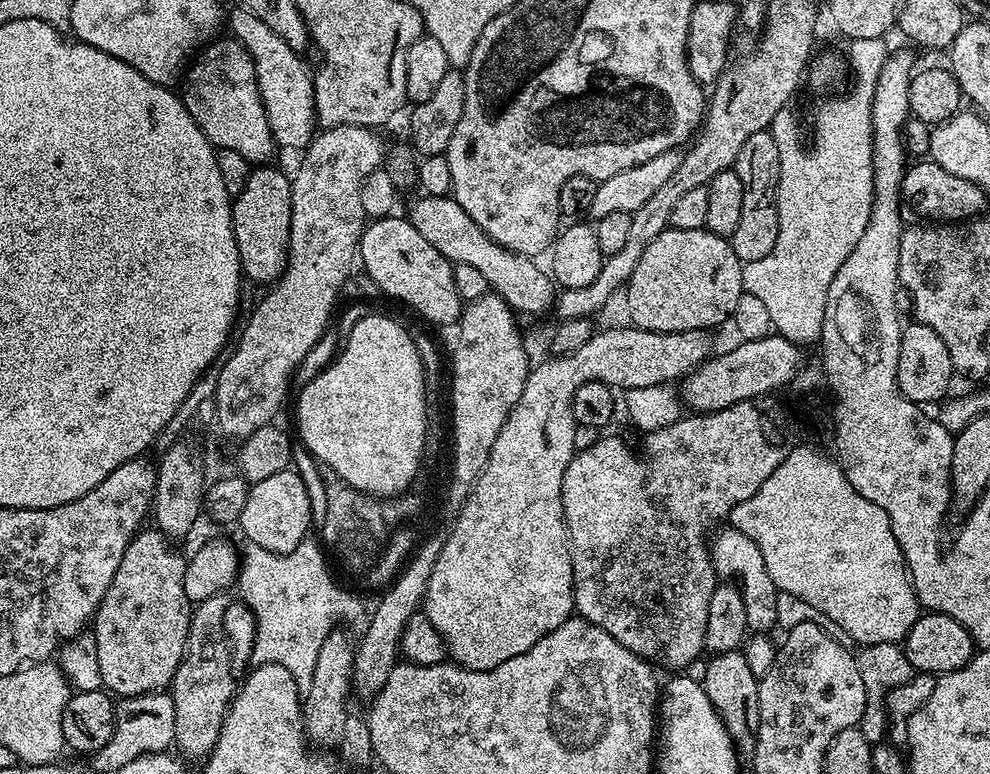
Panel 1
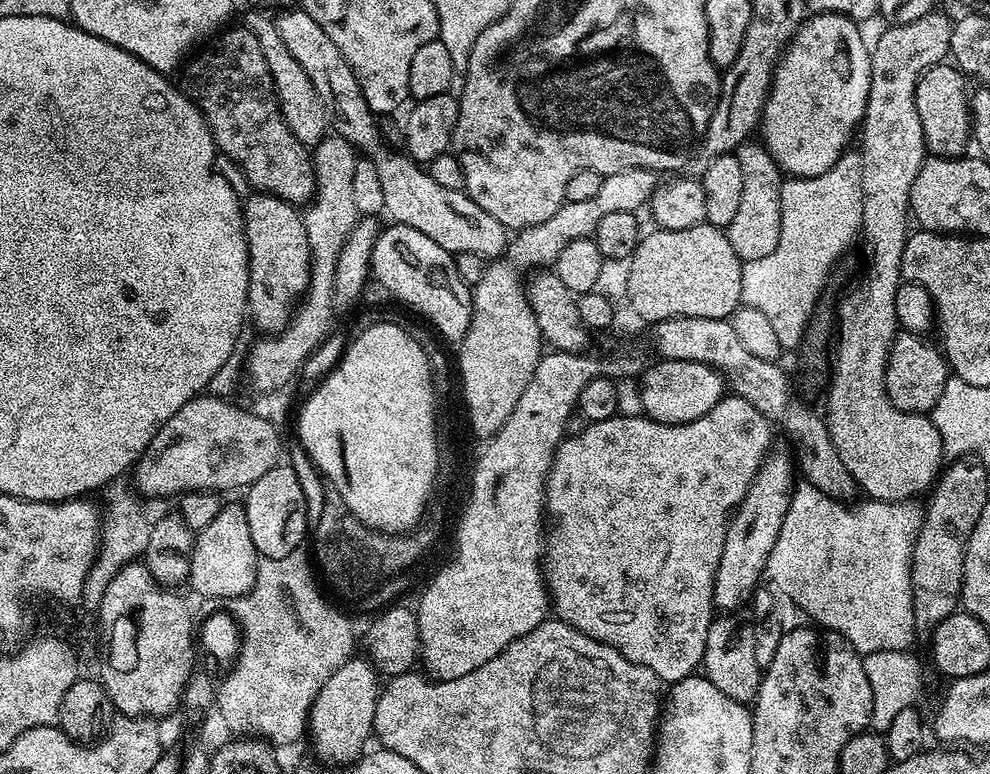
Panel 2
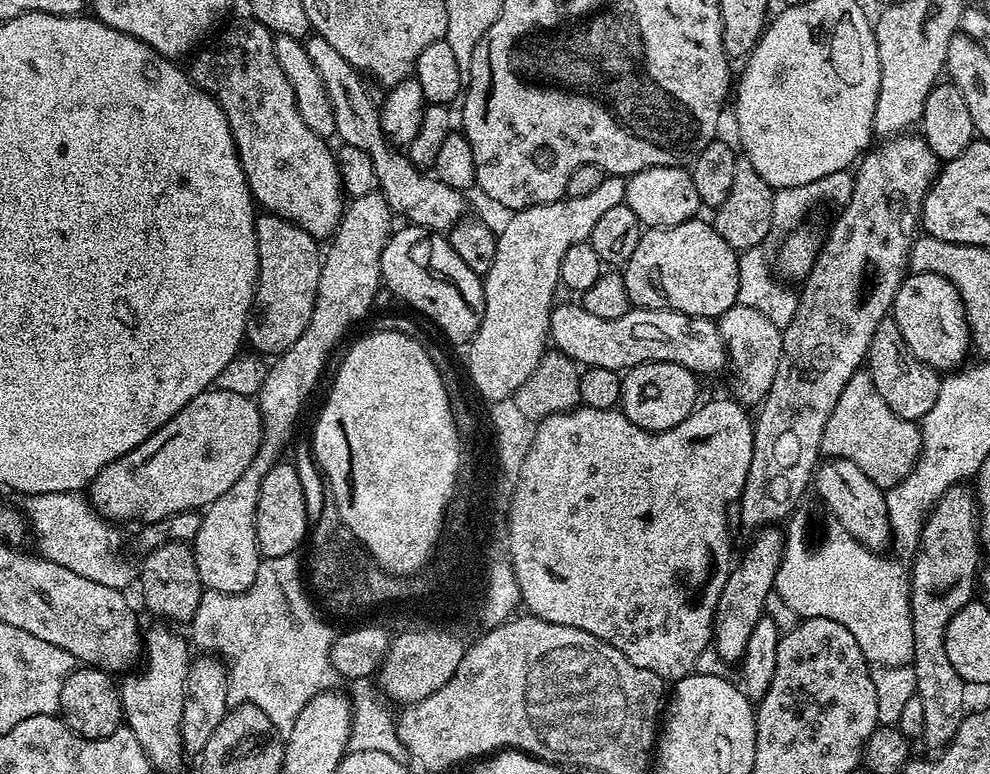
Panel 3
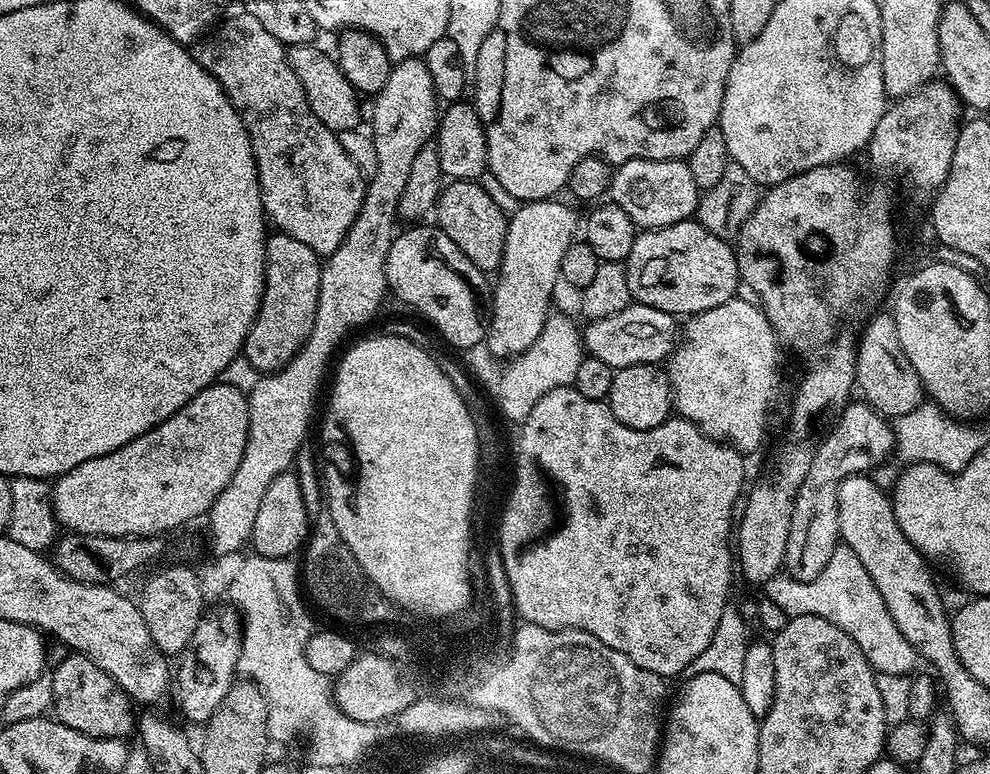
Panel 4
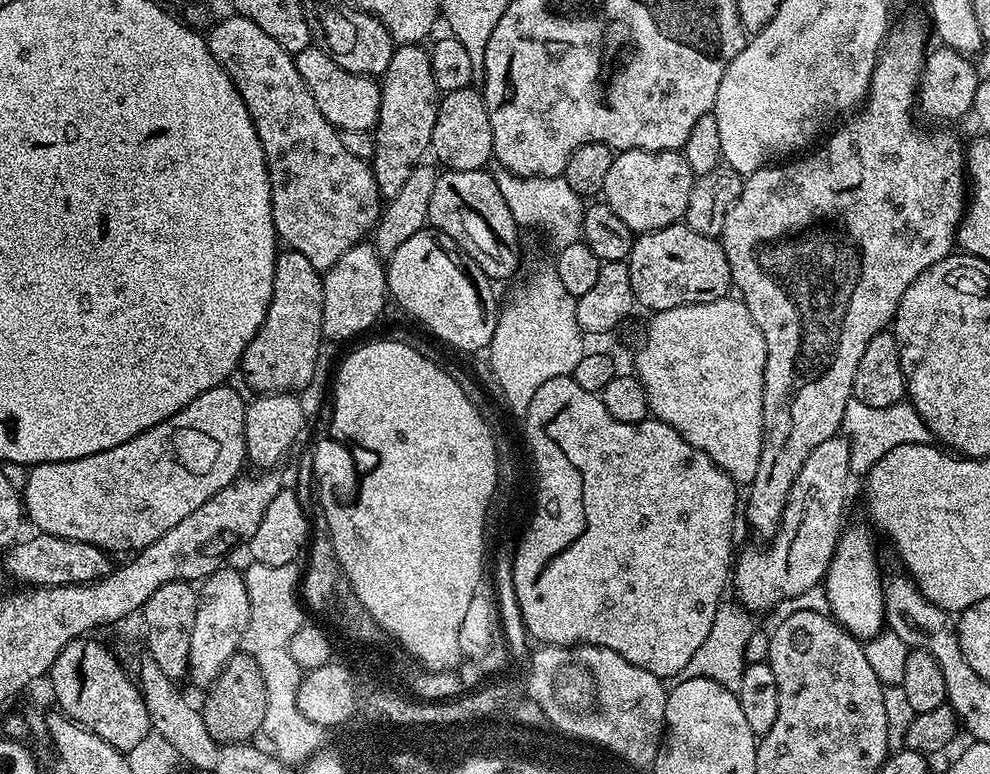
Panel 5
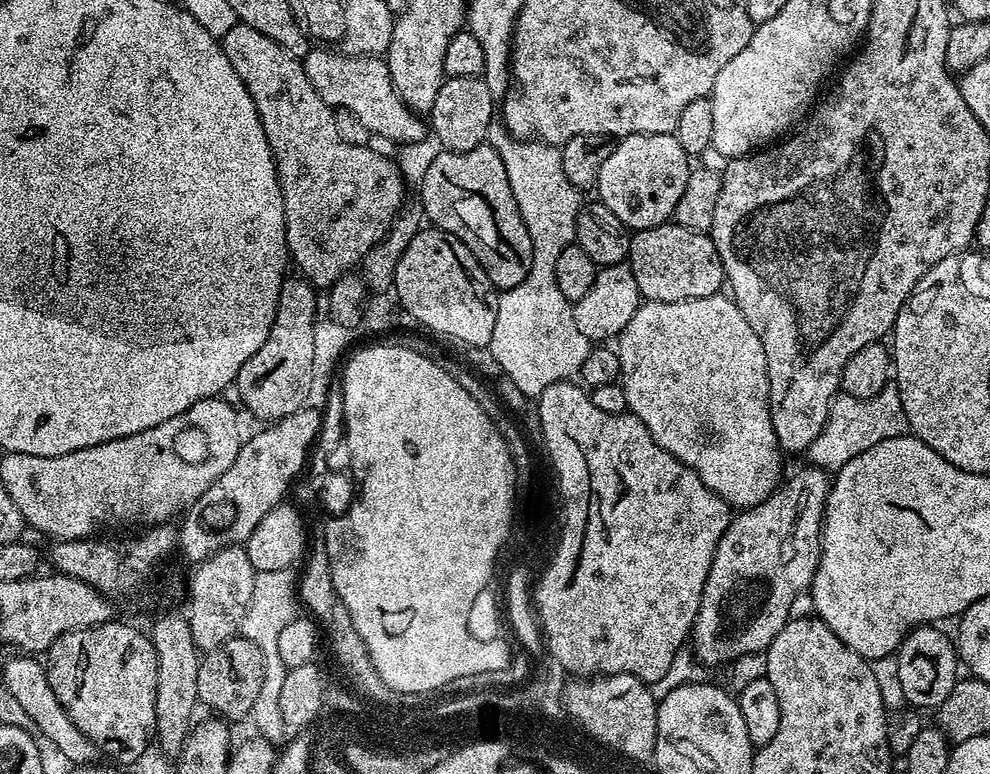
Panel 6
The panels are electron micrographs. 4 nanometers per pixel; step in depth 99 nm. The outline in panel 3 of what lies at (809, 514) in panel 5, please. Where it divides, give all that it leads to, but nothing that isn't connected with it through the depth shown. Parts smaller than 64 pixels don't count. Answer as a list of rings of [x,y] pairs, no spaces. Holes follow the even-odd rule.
[[[861,370],[855,372],[850,382],[846,382],[842,394],[838,394],[838,402],[834,402],[834,410],[822,430],[820,451],[828,458],[855,460],[866,478],[889,489],[895,484],[901,484],[916,468],[916,460],[920,457],[920,426],[917,421],[898,418],[898,414],[894,414],[890,406],[882,402],[882,394],[874,390],[874,382],[867,370]]]

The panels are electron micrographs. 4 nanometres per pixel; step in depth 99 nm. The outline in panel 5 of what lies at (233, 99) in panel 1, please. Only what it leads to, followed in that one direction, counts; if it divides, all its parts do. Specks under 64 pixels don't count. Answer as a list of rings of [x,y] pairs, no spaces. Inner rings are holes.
[[[239,14],[217,19],[208,30],[206,39],[210,54],[214,54],[234,82],[238,94],[242,94],[242,102],[246,102],[246,110],[250,110],[250,118],[258,130],[272,183],[272,213],[277,237],[283,243],[285,240],[291,251],[304,255],[315,268],[332,268],[346,250],[361,243],[367,237],[364,235],[367,232],[369,235],[380,221],[382,197],[371,163],[350,154],[350,150],[342,146],[340,132],[322,118],[314,94],[310,94],[302,74],[298,74],[293,53],[282,50],[266,30]]]

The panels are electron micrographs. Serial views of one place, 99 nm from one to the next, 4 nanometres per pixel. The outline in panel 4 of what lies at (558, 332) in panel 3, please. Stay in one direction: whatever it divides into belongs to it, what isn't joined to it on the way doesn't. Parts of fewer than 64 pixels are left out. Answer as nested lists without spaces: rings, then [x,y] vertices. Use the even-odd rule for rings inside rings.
[[[633,302],[626,310],[622,310],[622,314],[587,321],[582,328],[582,339],[587,355],[602,358],[602,362],[614,370],[635,364],[659,365],[676,350],[678,320],[669,312]]]

